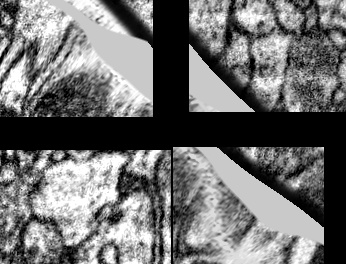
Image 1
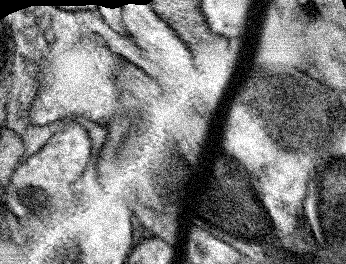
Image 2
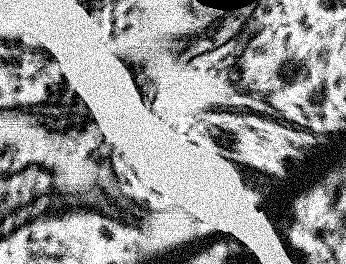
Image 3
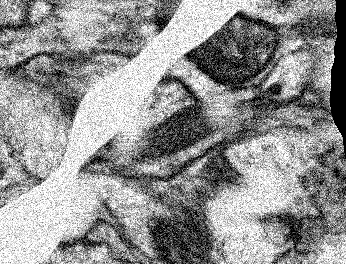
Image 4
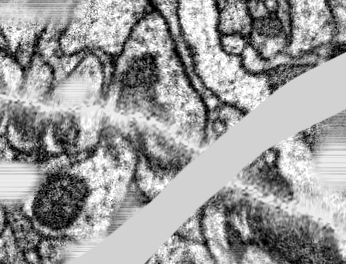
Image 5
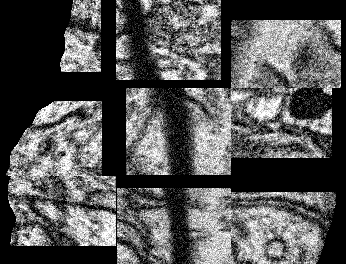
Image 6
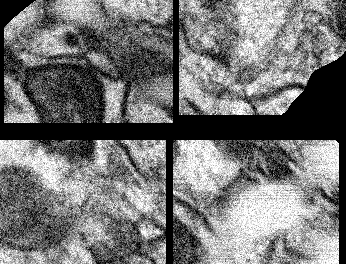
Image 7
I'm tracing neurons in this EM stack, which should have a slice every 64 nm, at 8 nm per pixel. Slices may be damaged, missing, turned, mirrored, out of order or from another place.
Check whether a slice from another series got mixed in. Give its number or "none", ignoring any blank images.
3

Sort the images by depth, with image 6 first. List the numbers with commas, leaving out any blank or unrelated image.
6, 1, 4, 7, 2, 5

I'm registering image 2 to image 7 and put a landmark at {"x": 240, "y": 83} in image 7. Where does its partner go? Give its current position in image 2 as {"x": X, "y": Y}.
{"x": 107, "y": 35}

